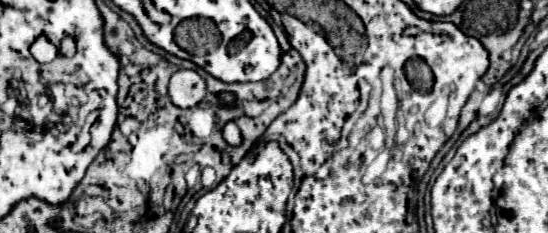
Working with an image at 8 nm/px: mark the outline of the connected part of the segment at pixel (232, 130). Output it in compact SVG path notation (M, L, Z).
M230 121L226 127L224 127L224 139L228 145L240 145L242 141L242 133L238 129L238 125L234 121Z

